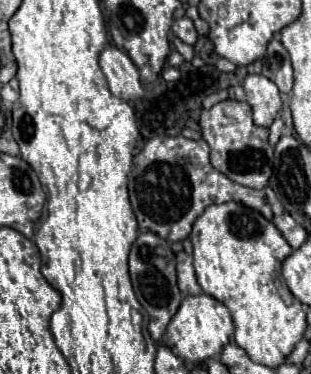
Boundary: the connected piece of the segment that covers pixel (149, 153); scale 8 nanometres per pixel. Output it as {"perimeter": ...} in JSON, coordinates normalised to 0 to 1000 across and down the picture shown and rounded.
{"perimeter":[[[492,364],[466,380],[460,401],[428,422],[415,471],[415,529],[441,578],[453,620],[498,620],[537,647],[582,647],[608,636],[621,594],[678,545],[768,540],[807,561],[839,567],[878,588],[871,551],[852,508],[788,503],[691,455],[672,433],[672,385],[646,374],[601,374],[595,364]]]}

